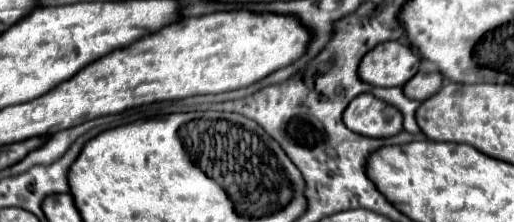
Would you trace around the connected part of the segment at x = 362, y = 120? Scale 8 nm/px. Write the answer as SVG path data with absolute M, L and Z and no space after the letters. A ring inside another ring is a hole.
M363 93L347 105L343 123L353 133L365 137L393 137L403 129L401 113L393 105L375 99L371 93Z

